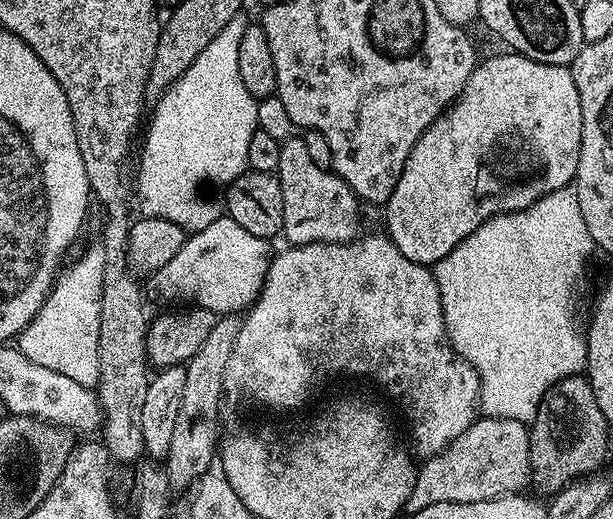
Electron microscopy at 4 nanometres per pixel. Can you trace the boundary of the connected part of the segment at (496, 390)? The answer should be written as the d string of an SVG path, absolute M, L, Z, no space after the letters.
M567 186L542 196L530 208L519 212L504 212L500 216L491 216L472 234L468 234L468 238L464 238L464 242L460 242L445 258L433 265L432 271L440 290L440 302L450 347L478 372L478 402L485 415L512 418L529 425L536 418L540 402L548 389L564 379L565 376L581 376L585 373L586 342L580 328L574 325L574 287L578 284L578 275L586 268L586 259L589 258L590 252L594 251L594 239L592 234L588 234L584 214L580 214L578 193L573 187Z

